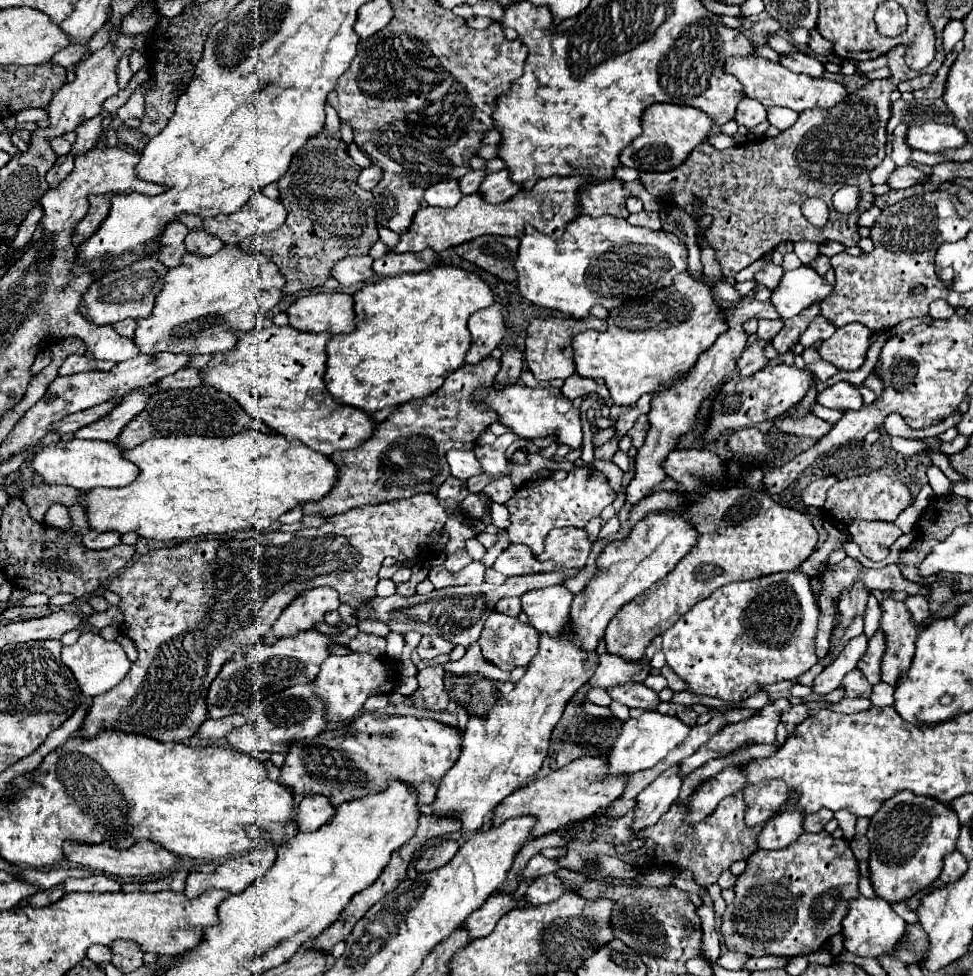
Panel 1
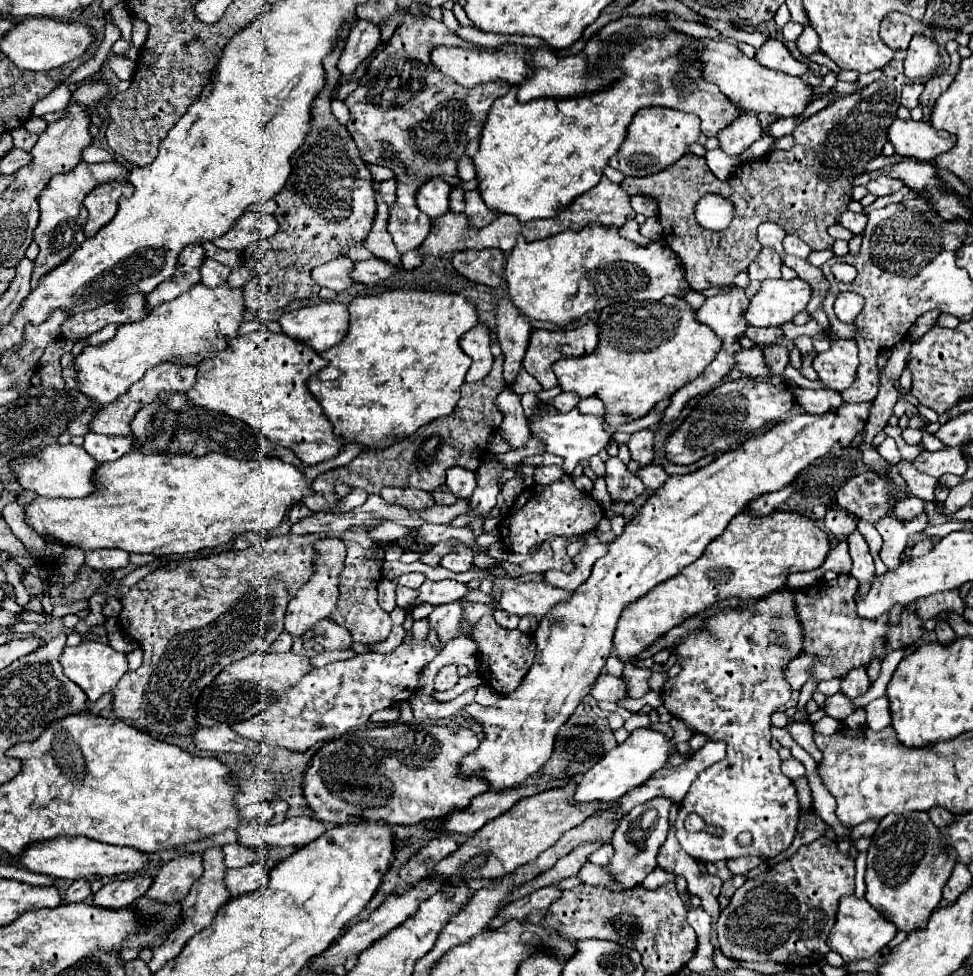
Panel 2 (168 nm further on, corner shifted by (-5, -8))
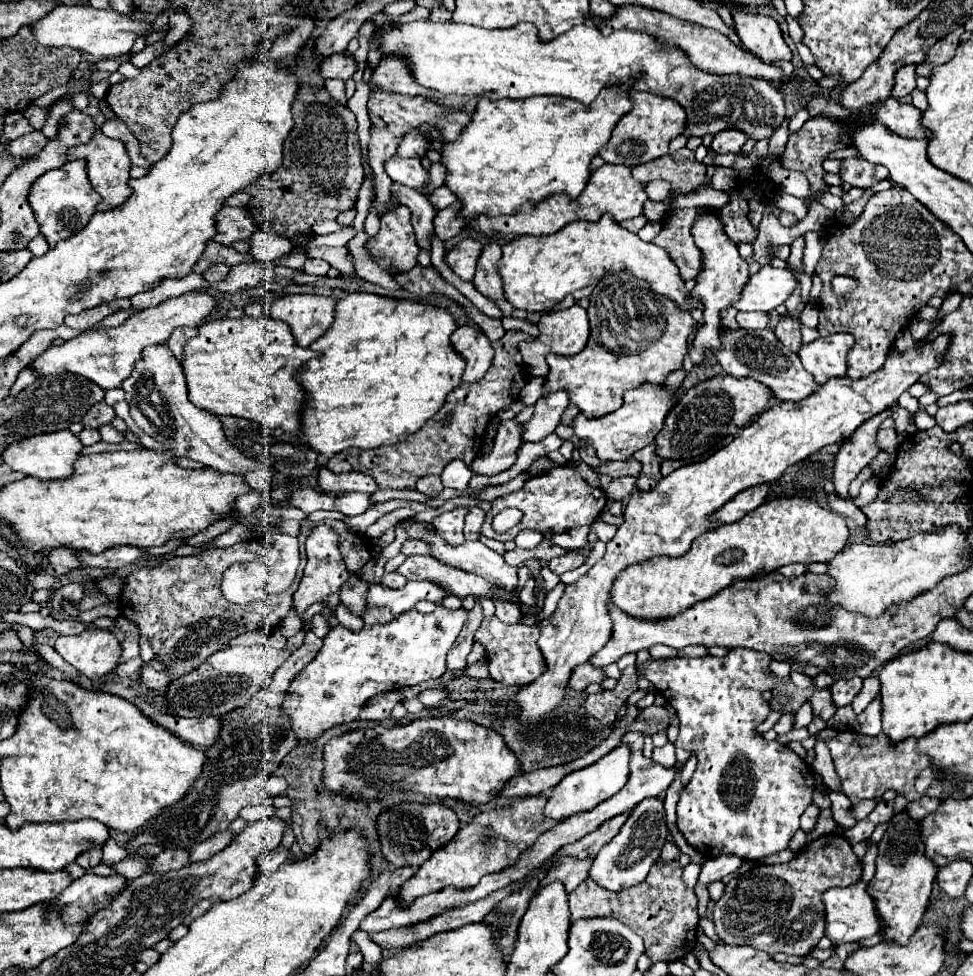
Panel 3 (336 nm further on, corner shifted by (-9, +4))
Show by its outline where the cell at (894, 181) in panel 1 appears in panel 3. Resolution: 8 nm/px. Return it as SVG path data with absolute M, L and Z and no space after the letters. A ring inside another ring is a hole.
M855 156L855 158L845 158L841 160L841 170L839 170L839 178L843 182L847 182L849 186L857 186L857 188L869 188L879 180L887 178L887 170L881 164L871 164L865 162L863 158Z

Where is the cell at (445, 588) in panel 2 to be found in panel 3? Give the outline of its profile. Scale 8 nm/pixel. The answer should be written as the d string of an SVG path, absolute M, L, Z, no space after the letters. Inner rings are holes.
M407 582L405 588L401 590L391 590L381 584L371 584L367 588L367 602L361 618L365 626L385 624L397 618L399 614L411 610L419 600L439 602L445 596L447 592L433 582Z

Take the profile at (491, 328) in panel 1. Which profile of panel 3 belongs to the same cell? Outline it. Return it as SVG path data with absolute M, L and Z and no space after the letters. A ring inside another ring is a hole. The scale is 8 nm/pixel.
M461 326L451 334L451 342L457 354L461 354L461 358L465 358L467 364L461 380L463 382L481 380L493 360L493 348L489 338L481 334L481 330L477 330L475 326Z

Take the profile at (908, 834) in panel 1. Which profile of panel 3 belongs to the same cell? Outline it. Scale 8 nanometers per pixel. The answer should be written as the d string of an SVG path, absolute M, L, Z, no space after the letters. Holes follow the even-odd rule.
M899 812L887 824L889 824L889 830L879 842L877 872L875 872L875 878L867 884L867 892L875 900L877 914L883 922L883 930L885 930L883 940L903 946L905 942L909 942L909 936L917 930L927 910L929 894L937 876L937 866L923 854L919 822Z

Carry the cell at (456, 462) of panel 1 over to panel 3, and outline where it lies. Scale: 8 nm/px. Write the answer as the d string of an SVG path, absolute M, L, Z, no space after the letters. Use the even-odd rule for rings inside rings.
M453 460L445 466L443 474L441 474L441 482L445 488L453 488L453 490L465 490L469 480L473 478L473 472L469 470L469 466L461 460Z

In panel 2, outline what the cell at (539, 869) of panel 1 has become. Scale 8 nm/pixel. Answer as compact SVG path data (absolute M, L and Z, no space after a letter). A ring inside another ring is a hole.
M587 862L587 866L581 870L581 874L577 874L577 878L583 882L583 884L599 884L603 888L609 888L611 892L625 892L627 888L623 888L621 882L617 882L613 878L613 874L609 872L607 866L597 866L597 864L591 864Z

